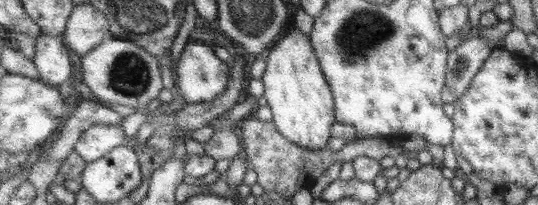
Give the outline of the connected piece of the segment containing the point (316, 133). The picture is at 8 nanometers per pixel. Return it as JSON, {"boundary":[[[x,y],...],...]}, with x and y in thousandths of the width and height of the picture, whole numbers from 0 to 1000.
{"boundary":[[[552,137],[537,146],[493,254],[489,293],[494,332],[483,395],[513,639],[561,737],[602,722],[613,678],[613,610],[623,590],[619,473],[574,180]]]}

